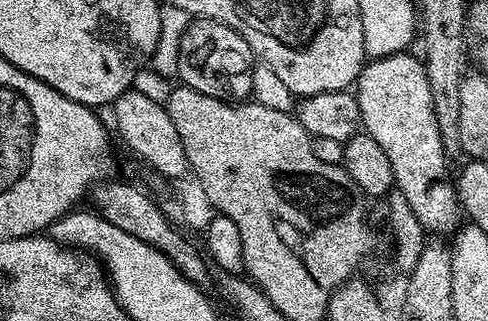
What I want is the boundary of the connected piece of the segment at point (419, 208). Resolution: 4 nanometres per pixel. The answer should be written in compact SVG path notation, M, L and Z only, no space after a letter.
M411 52L377 58L364 65L357 79L358 86L362 129L373 136L373 140L381 144L385 156L389 156L395 186L409 200L424 231L433 232L435 236L450 235L460 225L461 211L453 174L447 171L449 155L443 151L437 116L433 116L433 96L429 92L426 65L420 59L418 62Z

